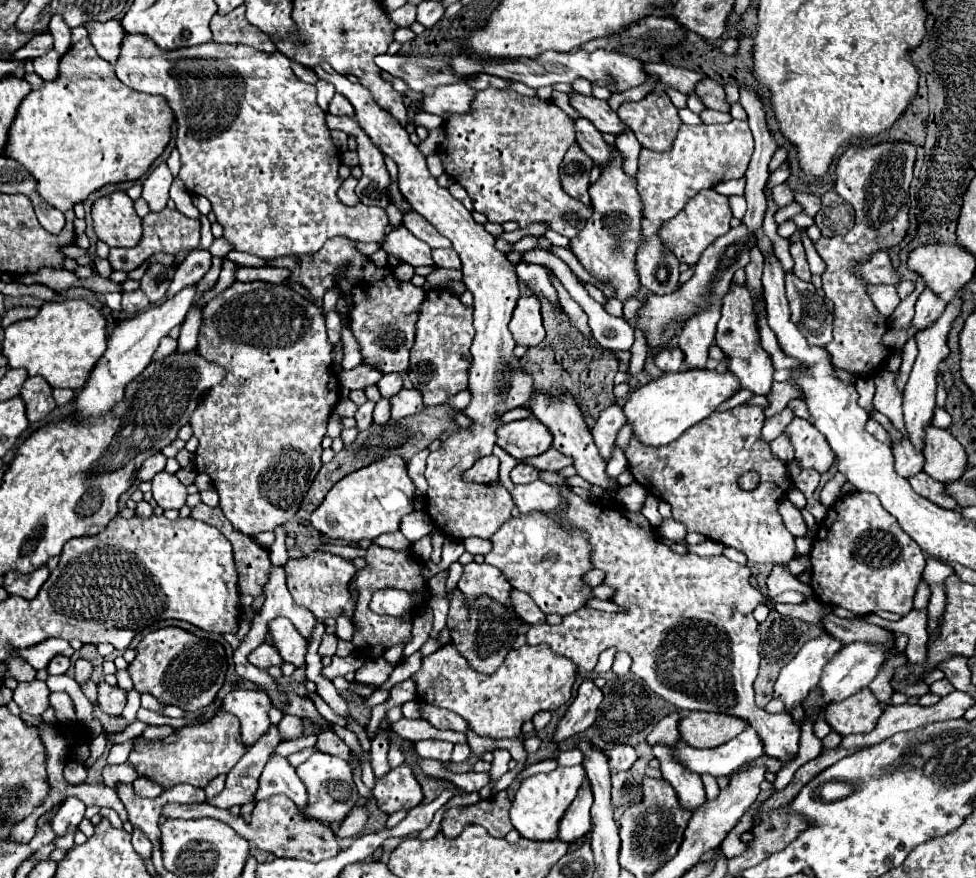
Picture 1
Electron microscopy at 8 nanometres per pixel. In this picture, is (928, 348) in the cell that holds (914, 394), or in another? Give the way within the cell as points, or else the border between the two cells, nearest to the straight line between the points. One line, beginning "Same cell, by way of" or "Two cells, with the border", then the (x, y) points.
Same cell, by way of (925, 371)

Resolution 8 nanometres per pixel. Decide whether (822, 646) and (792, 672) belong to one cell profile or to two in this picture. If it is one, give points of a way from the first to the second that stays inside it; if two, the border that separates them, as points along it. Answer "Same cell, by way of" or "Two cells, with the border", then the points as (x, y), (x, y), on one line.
Same cell, by way of (804, 655)

